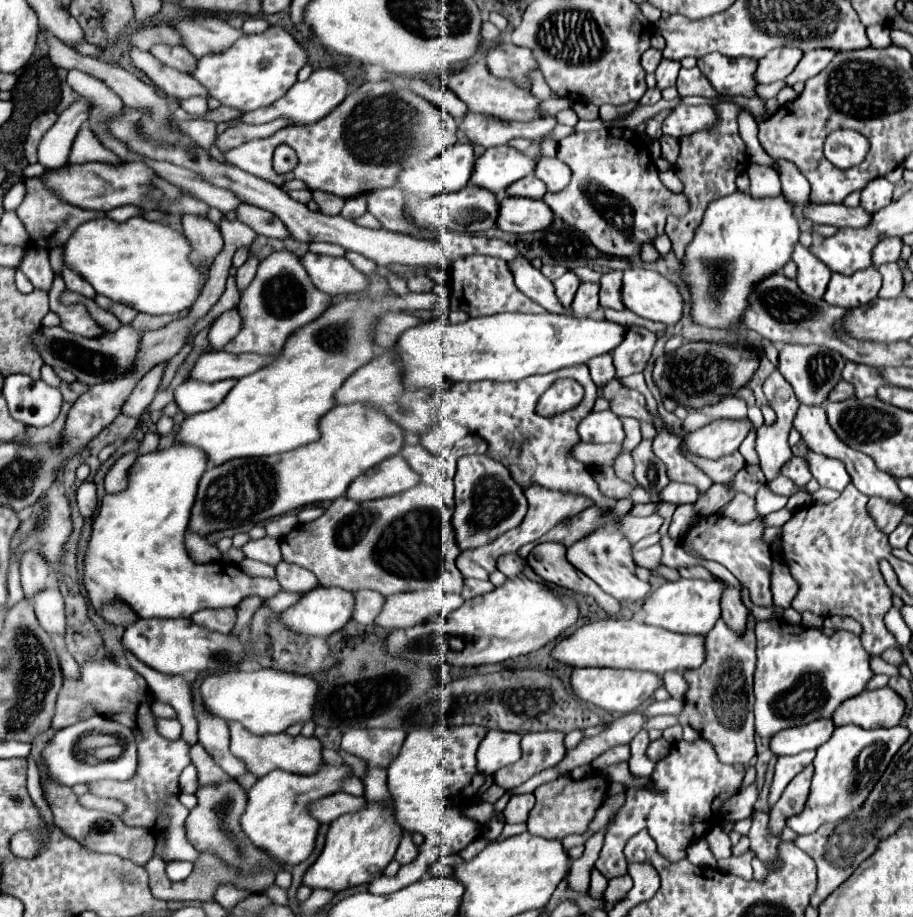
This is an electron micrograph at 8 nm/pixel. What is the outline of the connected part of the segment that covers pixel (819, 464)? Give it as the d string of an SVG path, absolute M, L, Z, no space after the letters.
M810 452L808 462L810 462L812 476L820 482L820 486L842 492L850 484L850 476L848 476L848 472L840 460L818 456L818 454Z

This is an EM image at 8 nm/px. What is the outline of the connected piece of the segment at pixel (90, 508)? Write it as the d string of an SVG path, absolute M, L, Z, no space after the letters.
M84 482L84 484L78 488L78 508L80 508L80 514L82 514L84 518L92 518L96 506L98 506L96 484L94 484L94 482Z

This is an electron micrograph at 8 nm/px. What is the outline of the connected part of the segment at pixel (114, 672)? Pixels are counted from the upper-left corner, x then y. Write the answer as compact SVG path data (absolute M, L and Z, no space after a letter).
M110 658L104 660L88 660L80 668L80 678L64 678L62 690L58 694L56 710L52 716L50 728L60 730L66 726L76 724L82 718L84 708L92 708L94 714L102 714L104 718L116 716L118 708L118 722L124 722L124 726L132 728L136 746L138 746L138 770L132 780L96 780L88 784L88 792L100 798L114 798L124 804L124 812L120 814L120 820L128 826L144 828L156 838L154 856L160 856L164 862L174 860L188 860L196 862L200 856L196 848L186 840L186 828L184 822L190 814L186 806L180 804L178 794L178 776L180 772L190 764L190 744L186 744L182 738L170 742L168 738L160 736L156 732L156 716L152 714L152 694L146 684L146 680L134 672L130 666L120 666Z

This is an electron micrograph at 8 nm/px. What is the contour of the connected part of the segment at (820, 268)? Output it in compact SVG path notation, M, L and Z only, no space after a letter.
M800 242L794 246L792 252L792 260L798 266L796 272L796 282L800 286L800 290L812 298L822 298L830 280L828 266L822 264L820 260L816 260L816 256L812 256Z

